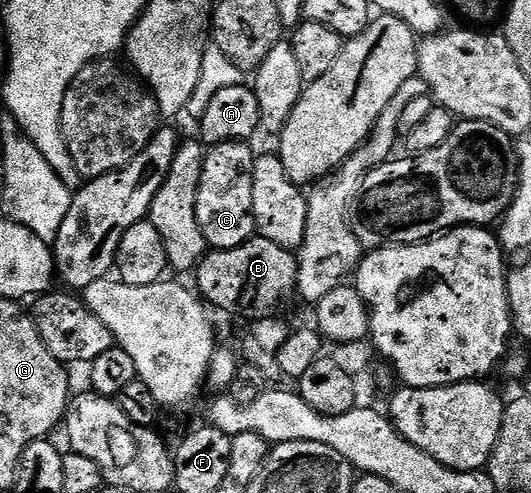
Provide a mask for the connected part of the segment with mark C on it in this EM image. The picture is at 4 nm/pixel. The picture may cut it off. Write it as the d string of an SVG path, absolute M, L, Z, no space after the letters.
M226 141L207 149L205 163L201 169L201 183L197 189L197 221L201 223L201 233L205 235L212 250L241 247L241 243L256 236L253 215L253 167L257 153L249 146L247 141Z

